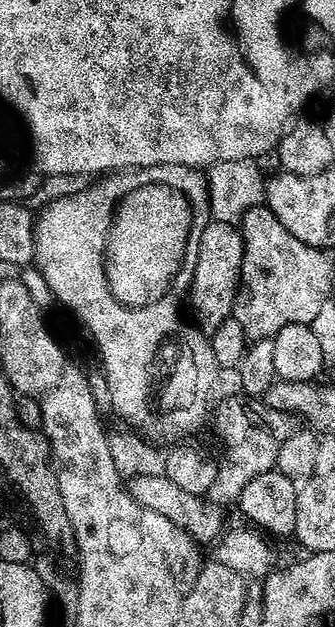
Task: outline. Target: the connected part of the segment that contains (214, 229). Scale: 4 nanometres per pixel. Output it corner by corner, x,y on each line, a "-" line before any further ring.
216,220
209,222
199,234
199,255
195,258
195,271
191,274
191,306
199,317
198,325
212,331
232,317
235,296
239,293
244,240
242,233
232,223

